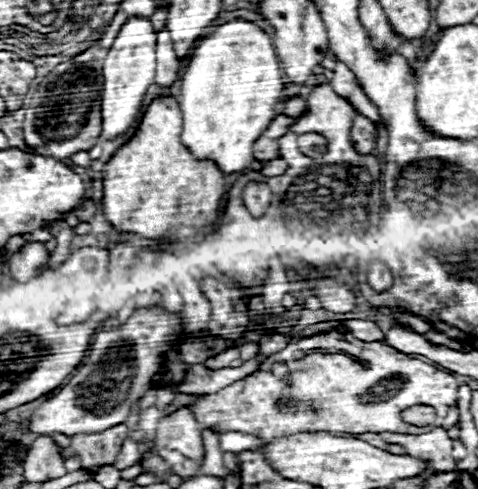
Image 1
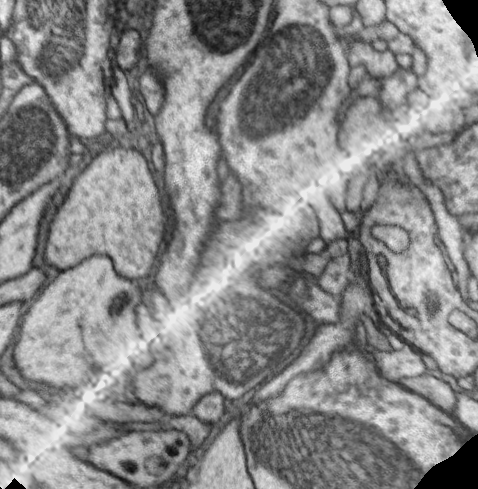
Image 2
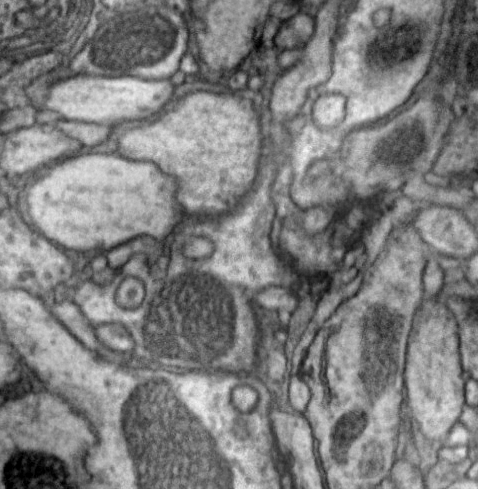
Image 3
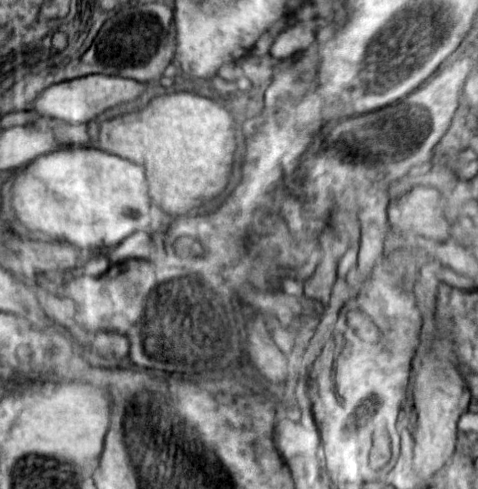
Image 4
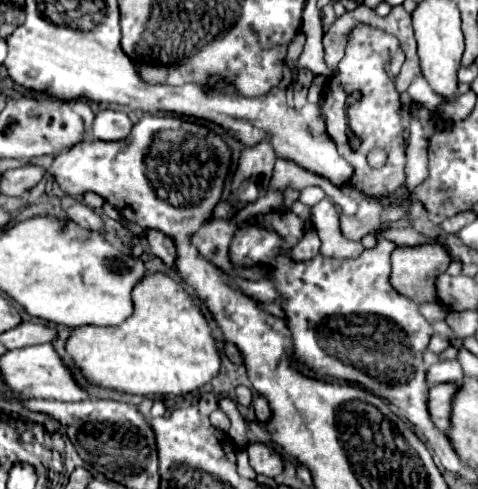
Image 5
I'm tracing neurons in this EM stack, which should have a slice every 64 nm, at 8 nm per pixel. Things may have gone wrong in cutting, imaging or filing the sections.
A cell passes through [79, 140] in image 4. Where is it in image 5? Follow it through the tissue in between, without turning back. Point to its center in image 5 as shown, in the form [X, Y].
[31, 333]

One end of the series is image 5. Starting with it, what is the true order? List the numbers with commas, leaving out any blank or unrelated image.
5, 2, 4, 1, 3

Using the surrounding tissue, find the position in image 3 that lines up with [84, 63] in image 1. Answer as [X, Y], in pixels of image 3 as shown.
[90, 53]

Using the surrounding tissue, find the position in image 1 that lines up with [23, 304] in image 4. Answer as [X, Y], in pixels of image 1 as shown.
[348, 39]

